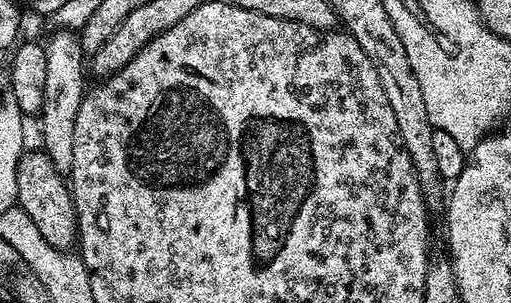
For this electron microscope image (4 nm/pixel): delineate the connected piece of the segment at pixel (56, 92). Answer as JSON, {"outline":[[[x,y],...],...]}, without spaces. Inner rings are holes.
{"outline":[[[56,29],[43,46],[46,57],[46,85],[38,114],[40,135],[44,138],[42,150],[54,163],[54,169],[68,173],[74,165],[74,121],[78,121],[78,109],[82,105],[86,90],[86,57],[80,48],[77,32],[72,29]]]}

